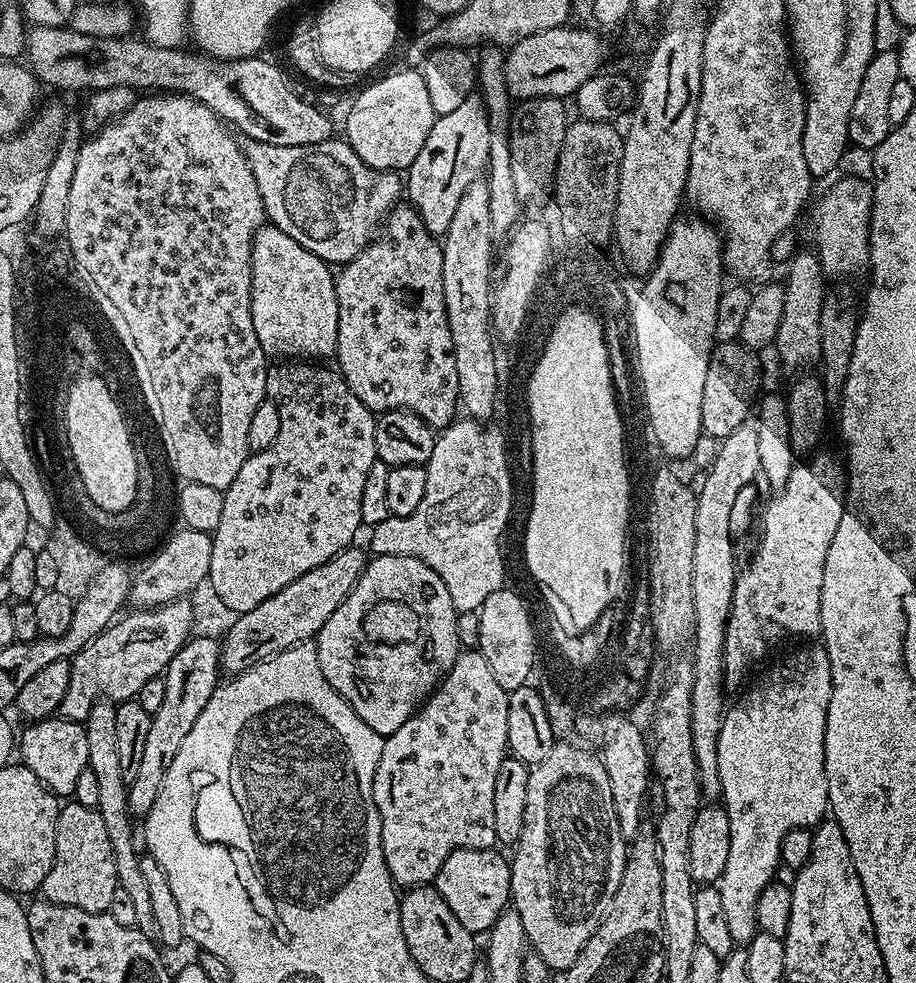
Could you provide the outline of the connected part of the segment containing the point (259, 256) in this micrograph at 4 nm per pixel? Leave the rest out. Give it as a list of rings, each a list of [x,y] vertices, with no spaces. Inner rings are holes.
[[[271,226],[257,227],[252,237],[250,310],[254,322],[254,334],[258,334],[258,342],[269,357],[320,358],[316,356],[331,357],[335,353],[338,302],[333,269],[313,252],[294,242],[290,234]]]

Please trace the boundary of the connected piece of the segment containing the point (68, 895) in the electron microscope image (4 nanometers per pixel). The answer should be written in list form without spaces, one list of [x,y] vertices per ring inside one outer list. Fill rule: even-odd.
[[[75,802],[68,803],[61,807],[58,814],[54,862],[42,885],[43,899],[50,904],[81,908],[87,912],[107,912],[110,898],[114,898],[114,890],[118,885],[106,822],[102,822],[99,810]]]

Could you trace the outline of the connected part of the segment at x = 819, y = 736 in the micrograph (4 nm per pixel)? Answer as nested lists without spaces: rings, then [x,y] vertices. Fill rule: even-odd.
[[[819,643],[809,644],[812,644],[809,648],[790,653],[781,664],[770,665],[757,678],[753,688],[745,687],[739,693],[740,701],[727,709],[724,725],[720,728],[716,753],[722,804],[730,822],[730,854],[718,887],[722,894],[722,910],[726,910],[726,922],[730,925],[730,938],[734,942],[751,942],[758,933],[756,907],[760,895],[773,883],[776,867],[781,867],[785,838],[797,830],[815,829],[829,811],[824,739],[832,693],[830,658]]]

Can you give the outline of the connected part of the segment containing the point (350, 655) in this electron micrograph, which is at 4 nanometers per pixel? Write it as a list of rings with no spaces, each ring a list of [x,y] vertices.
[[[397,554],[369,559],[365,563],[364,572],[356,579],[356,584],[346,594],[344,601],[334,610],[334,614],[330,614],[330,618],[315,637],[314,643],[318,662],[322,666],[322,674],[326,678],[326,682],[330,682],[330,686],[334,686],[334,690],[338,690],[338,694],[342,698],[346,698],[346,702],[356,711],[358,718],[362,718],[362,722],[366,722],[366,726],[370,726],[370,730],[374,730],[380,736],[387,738],[390,734],[394,734],[394,730],[398,730],[398,726],[402,726],[412,717],[412,713],[428,699],[433,689],[443,680],[444,673],[449,672],[452,668],[452,663],[462,648],[456,629],[457,615],[454,602],[450,598],[450,590],[446,590],[446,582],[442,582],[439,574],[420,556]]]

